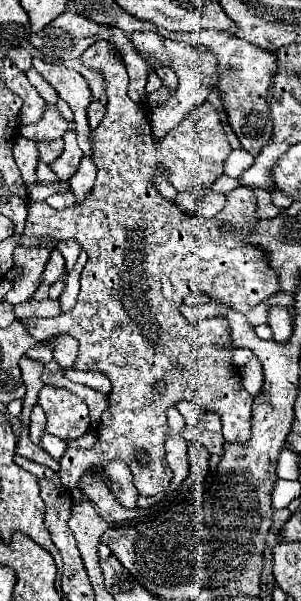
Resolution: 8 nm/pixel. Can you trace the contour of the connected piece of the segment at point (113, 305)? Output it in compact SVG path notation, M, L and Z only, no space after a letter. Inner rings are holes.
M96 42L96 44L92 44L92 46L80 56L80 62L82 62L84 66L88 66L88 68L92 68L92 70L96 70L96 72L100 72L100 74L104 76L104 88L106 88L106 98L108 101L104 120L102 120L100 126L92 132L92 160L96 162L98 174L96 174L96 184L94 184L90 196L86 196L86 200L84 200L82 204L78 204L78 206L69 207L60 211L50 208L46 202L30 202L30 206L28 206L28 220L26 220L24 232L20 234L20 240L18 240L20 246L24 246L24 248L34 248L34 246L44 246L44 242L42 242L40 238L56 238L56 242L62 242L63 240L70 240L76 237L80 246L82 246L82 250L86 250L86 254L88 254L88 262L86 262L86 266L84 266L84 270L82 270L82 276L80 276L80 278L82 278L82 288L80 288L80 294L78 294L78 302L76 302L76 306L74 306L72 312L62 314L62 316L58 316L58 318L44 318L44 320L28 320L28 318L24 318L24 320L20 320L20 322L24 322L26 332L28 332L34 340L38 340L38 342L40 342L40 340L46 340L46 338L52 338L52 336L58 334L58 332L66 332L66 334L74 336L74 338L80 342L80 354L78 354L78 360L76 360L76 368L80 368L80 370L100 370L100 372L104 372L104 374L110 378L110 382L112 382L112 392L110 392L110 398L108 398L108 410L102 412L102 422L100 422L100 430L98 430L98 442L96 442L92 448L88 448L88 450L84 450L84 448L70 448L70 450L66 450L66 452L62 454L62 458L60 458L60 472L58 472L62 484L64 484L66 488L76 488L78 480L92 468L92 464L102 464L102 462L108 462L108 460L118 458L118 460L124 460L124 462L130 466L130 470L132 470L132 474L134 474L134 484L136 484L140 496L154 496L154 494L164 492L168 488L173 476L172 471L164 460L164 443L166 442L166 438L168 438L166 408L174 406L174 402L191 398L194 404L200 406L204 410L216 412L216 414L220 416L220 420L222 420L222 426L224 426L224 432L222 432L222 434L224 434L226 440L232 440L232 442L240 442L240 440L242 440L242 442L244 442L244 440L250 438L250 398L252 398L252 396L250 396L250 394L246 392L246 388L242 386L237 368L233 364L232 350L234 350L234 346L228 346L228 342L230 342L230 334L228 334L230 328L228 328L228 324L226 324L226 318L218 314L218 316L214 316L212 320L202 320L202 322L198 322L198 324L194 326L178 312L178 306L183 304L184 298L189 294L208 294L212 300L222 302L222 304L230 306L232 310L236 310L236 312L240 312L240 314L246 314L252 306L264 302L268 296L272 296L272 294L278 292L278 276L274 276L274 274L266 268L268 262L266 262L264 254L258 252L258 250L254 250L254 246L246 244L246 242L244 242L244 234L242 234L242 238L238 236L242 230L250 232L250 229L259 221L257 216L257 203L254 202L254 196L252 196L252 192L250 192L248 188L236 188L232 194L228 194L226 208L224 208L216 218L202 218L202 216L184 214L176 204L170 204L166 198L162 198L162 196L158 194L158 190L154 188L152 176L154 176L154 172L158 170L160 164L164 164L164 166L167 167L169 180L176 190L200 194L200 192L210 190L212 184L214 184L214 180L222 176L222 172L224 172L224 170L222 170L222 168L224 168L224 160L226 160L226 156L230 154L232 148L230 148L230 144L228 144L228 140L226 140L226 134L224 134L222 124L218 122L216 110L214 110L210 104L200 104L198 108L194 108L194 110L186 116L186 118L190 120L190 124L184 124L184 120L182 120L182 124L180 124L178 128L172 130L174 134L169 132L164 138L154 138L152 126L150 126L150 120L148 120L148 114L146 114L146 108L142 108L142 106L136 104L136 102L130 102L130 98L128 98L127 90L129 77L124 63L120 60L122 59L118 56L114 56L114 52L112 52L112 48L110 48L108 42ZM222 226L230 226L230 232L222 232ZM174 378L178 378L178 380L188 380L188 382L186 382L186 384L174 384ZM158 380L166 380L166 388L164 388L162 392L156 390L156 382L158 382ZM138 450L144 450L144 452L146 452L146 460L148 460L148 464L142 466L142 468L136 468L136 452L138 452Z

